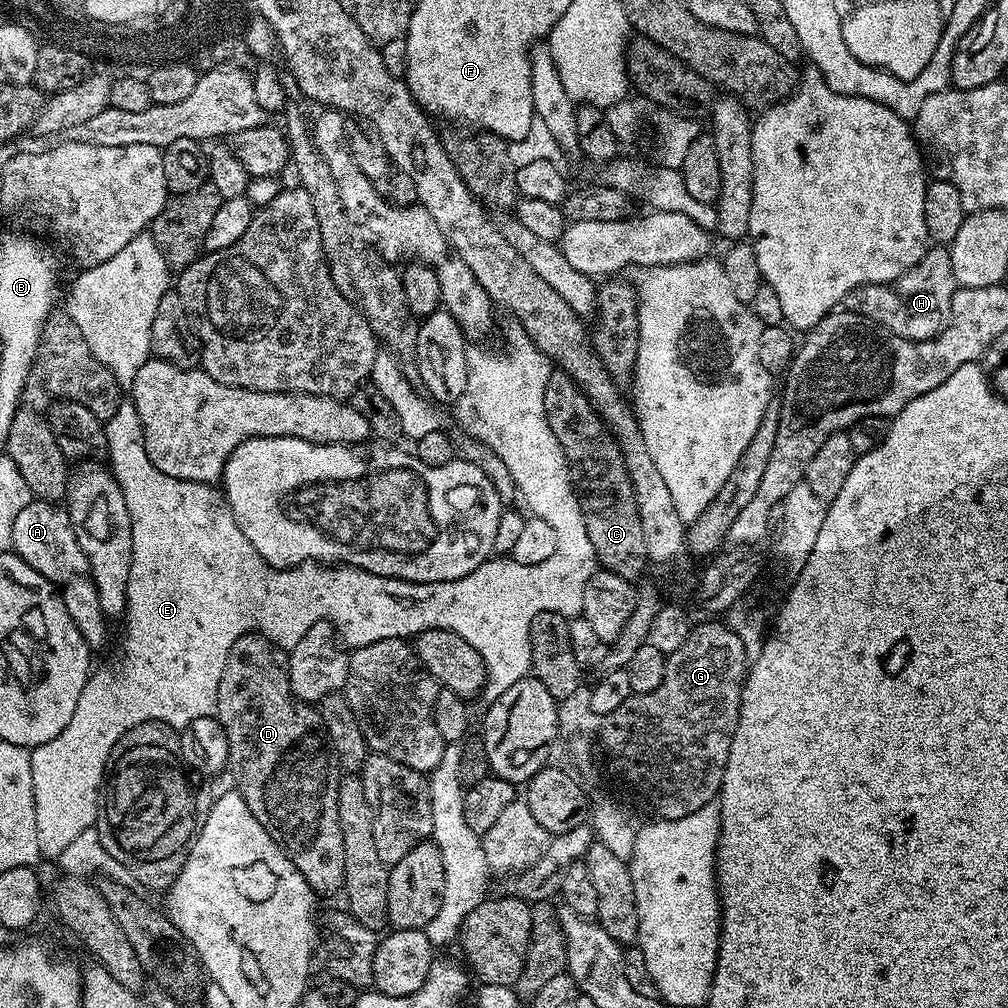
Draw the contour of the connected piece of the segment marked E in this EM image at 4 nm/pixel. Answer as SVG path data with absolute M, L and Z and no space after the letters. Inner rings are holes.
M515 322L509 324L509 328L504 332L505 352L495 352L492 348L474 348L474 346L467 349L468 373L466 374L466 386L465 392L457 395L454 400L454 407L456 406L455 423L466 434L470 434L478 439L479 442L485 443L491 450L494 450L495 454L502 458L502 461L506 462L506 467L510 470L510 474L513 475L516 483L519 499L521 501L524 499L528 503L529 509L527 508L527 511L532 516L542 518L542 522L546 522L546 526L550 526L550 530L554 530L554 538L556 539L554 554L550 554L550 558L546 558L546 562L538 562L534 566L522 566L510 558L489 558L485 560L482 566L478 566L478 570L466 574L460 580L443 580L442 582L428 582L427 584L415 584L409 580L386 578L378 574L370 574L361 568L325 566L315 562L305 562L296 565L294 568L272 568L258 554L258 550L254 550L254 546L250 546L246 534L242 534L242 530L236 525L236 520L232 517L232 513L229 512L227 503L218 499L217 489L213 485L199 484L193 480L183 480L182 478L174 478L170 474L162 474L162 470L158 470L158 466L154 466L154 462L150 462L150 458L144 449L142 418L138 418L138 410L130 398L121 399L118 410L111 418L104 421L104 433L106 434L106 446L108 447L106 460L110 465L112 476L122 490L122 498L126 498L126 510L130 510L130 526L132 527L132 561L130 562L130 578L126 586L126 602L128 604L124 607L124 615L122 617L122 623L124 623L124 649L120 652L120 669L113 676L108 672L99 672L99 670L93 671L89 675L86 686L82 686L82 694L78 694L78 706L74 706L74 714L70 717L70 722L66 722L66 730L62 730L62 734L58 734L58 738L50 738L50 742L31 749L30 774L34 774L34 822L38 822L38 850L41 857L48 858L48 856L51 856L51 858L57 858L62 854L66 846L69 846L70 842L78 837L78 834L82 834L84 830L93 827L97 823L98 817L102 812L102 789L106 779L108 755L112 753L113 746L119 742L120 737L124 733L129 732L135 724L141 724L147 720L160 720L164 724L169 724L171 728L179 730L185 728L190 722L194 722L194 718L206 718L215 713L220 671L226 662L228 651L234 646L234 642L238 642L238 638L242 638L247 632L259 632L261 636L272 640L279 648L290 650L300 641L302 634L306 634L306 630L310 630L310 626L314 626L314 622L328 620L335 626L345 649L363 648L367 650L370 642L378 642L383 645L386 638L412 638L428 628L450 630L454 634L458 634L458 638L466 638L466 642L470 642L470 646L474 646L474 650L478 650L478 654L482 656L482 662L488 671L482 696L488 702L502 698L502 694L506 694L506 690L510 690L510 686L514 686L514 682L518 682L523 676L531 673L530 630L532 629L534 618L540 612L557 612L569 618L581 615L583 610L583 592L586 590L588 580L591 579L594 573L594 553L592 551L592 543L588 537L586 512L580 509L580 504L576 501L578 493L572 487L572 479L568 473L568 463L562 454L562 446L558 446L558 438L554 438L554 430L550 430L550 422L546 422L544 395L546 394L546 382L550 382L550 374L554 370L554 365L546 354L542 354L536 349L534 342L526 334L524 328L521 328Z

